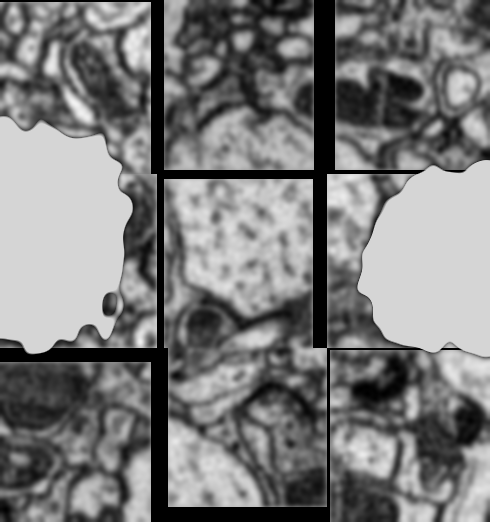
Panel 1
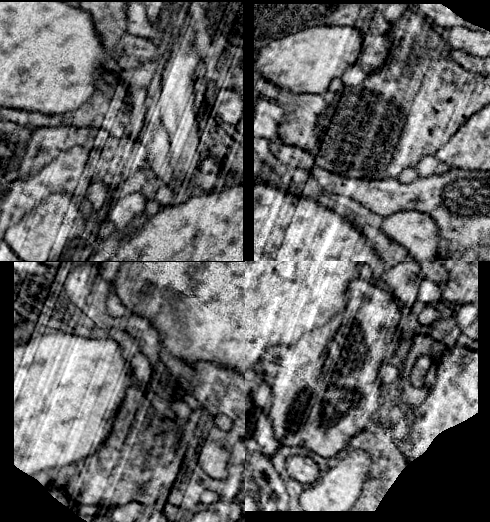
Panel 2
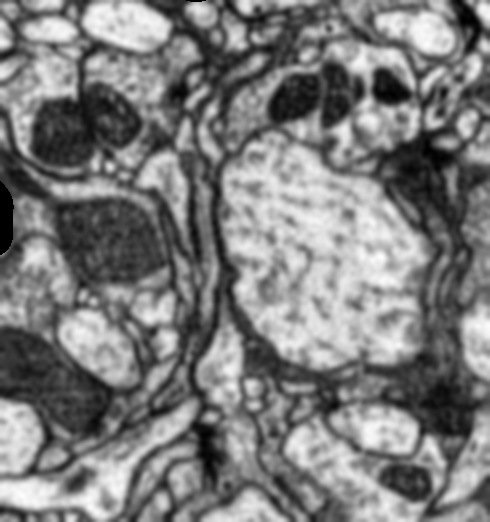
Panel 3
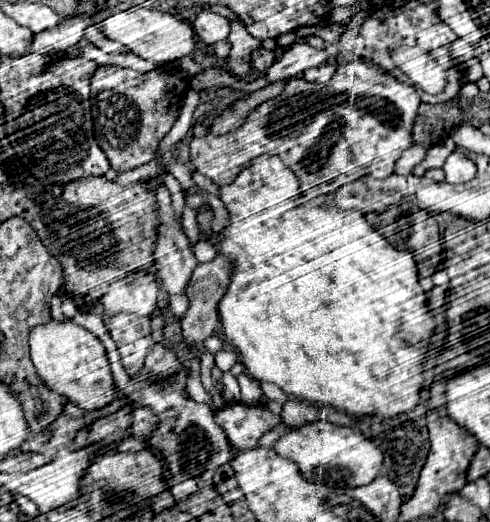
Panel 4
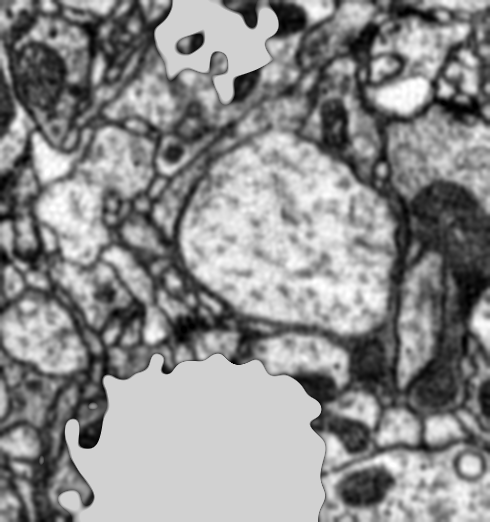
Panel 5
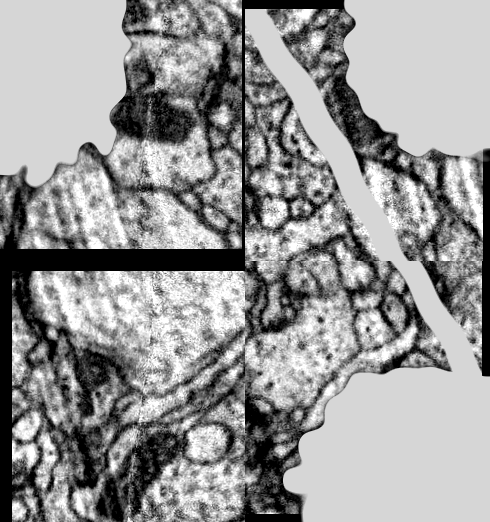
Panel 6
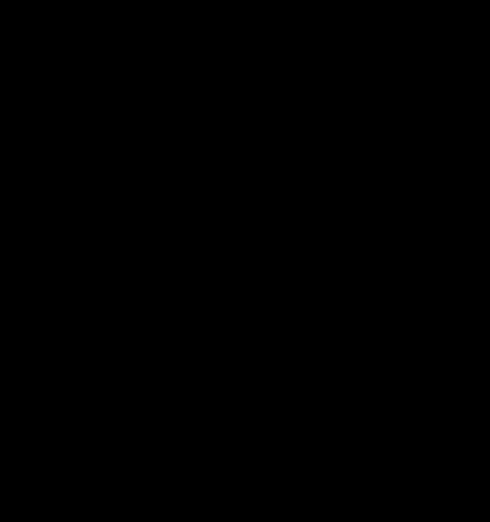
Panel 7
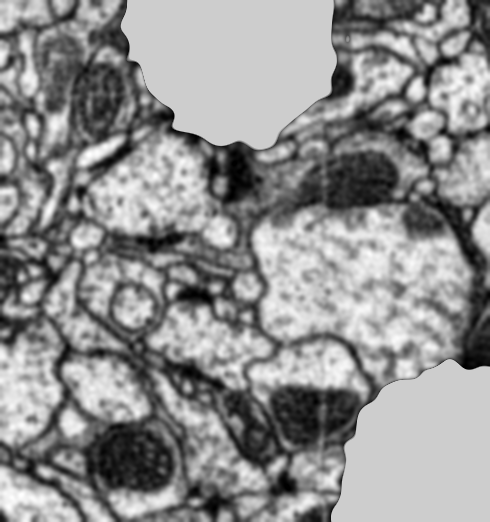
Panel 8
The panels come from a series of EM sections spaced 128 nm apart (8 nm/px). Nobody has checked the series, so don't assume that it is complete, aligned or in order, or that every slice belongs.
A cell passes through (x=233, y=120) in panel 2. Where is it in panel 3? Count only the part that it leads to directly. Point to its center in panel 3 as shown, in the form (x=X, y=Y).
(x=163, y=342)

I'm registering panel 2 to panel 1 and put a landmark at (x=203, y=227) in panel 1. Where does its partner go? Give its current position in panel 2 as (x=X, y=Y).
(x=314, y=214)

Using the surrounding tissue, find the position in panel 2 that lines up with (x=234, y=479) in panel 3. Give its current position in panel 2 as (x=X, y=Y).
(x=90, y=85)

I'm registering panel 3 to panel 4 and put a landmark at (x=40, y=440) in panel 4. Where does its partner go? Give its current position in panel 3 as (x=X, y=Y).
(x=81, y=446)

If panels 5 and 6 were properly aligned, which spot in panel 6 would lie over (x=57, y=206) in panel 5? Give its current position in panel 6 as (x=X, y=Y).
(x=350, y=344)

